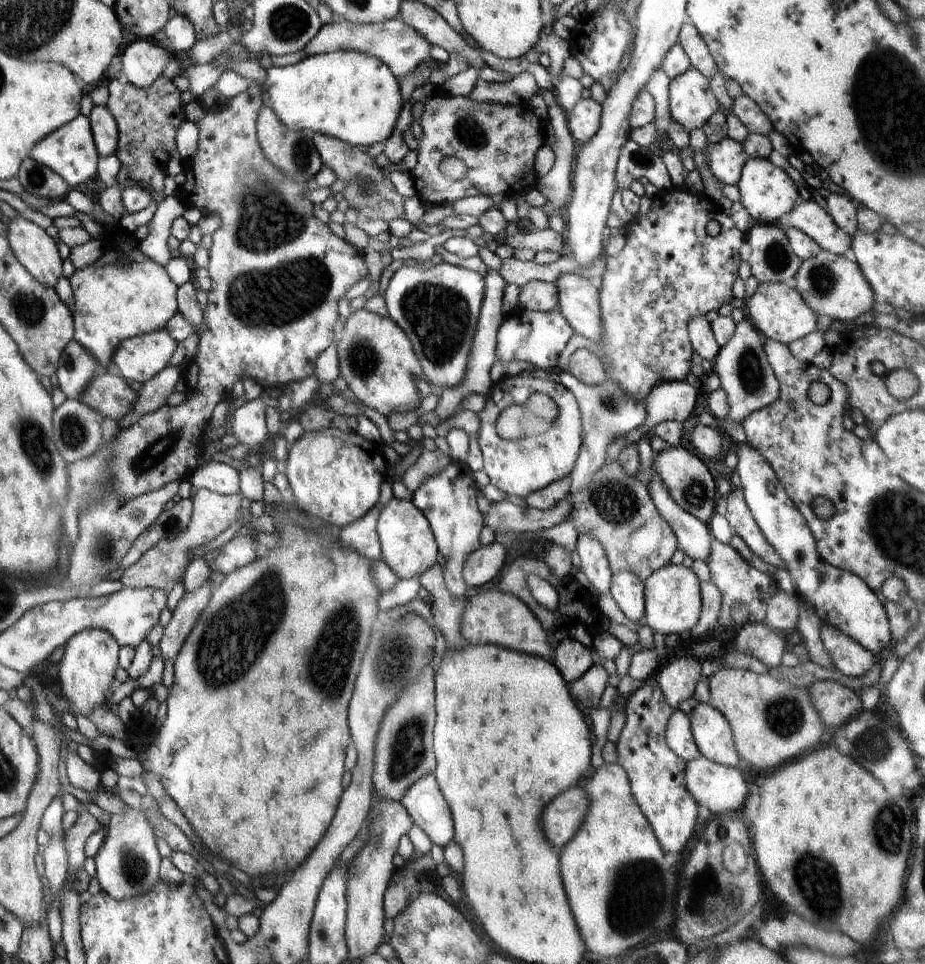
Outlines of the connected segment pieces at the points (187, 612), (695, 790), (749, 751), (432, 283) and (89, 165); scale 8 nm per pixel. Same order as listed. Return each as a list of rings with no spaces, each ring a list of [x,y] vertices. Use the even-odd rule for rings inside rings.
[[[208,578],[201,588],[190,594],[184,594],[180,599],[168,626],[163,628],[163,635],[159,642],[158,648],[164,662],[174,660],[180,652],[181,646],[194,628],[198,617],[208,606],[211,594]]]
[[[702,754],[694,760],[685,761],[685,763],[684,780],[686,790],[698,806],[706,806],[712,812],[712,817],[724,814],[724,812],[738,812],[744,806],[748,796],[748,788],[740,773],[741,770],[721,765]]]
[[[728,667],[710,675],[709,686],[709,704],[729,722],[736,750],[744,765],[766,768],[769,773],[814,748],[825,731],[808,691],[776,680],[768,673]]]
[[[445,262],[428,266],[406,263],[392,276],[385,291],[386,298],[384,298],[388,307],[388,316],[408,336],[414,354],[426,376],[426,389],[434,390],[436,394],[441,395],[446,388],[454,388],[464,380],[466,366],[468,366],[468,354],[470,354],[472,340],[476,334],[484,294],[485,278],[483,276],[472,270],[452,266]]]
[[[79,115],[65,126],[54,130],[31,150],[29,157],[46,166],[48,170],[52,170],[54,174],[58,174],[70,188],[96,179],[99,156],[94,144],[89,118]]]

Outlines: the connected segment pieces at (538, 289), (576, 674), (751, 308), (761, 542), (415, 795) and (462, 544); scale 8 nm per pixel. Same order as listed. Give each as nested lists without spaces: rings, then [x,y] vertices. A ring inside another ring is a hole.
[[[544,281],[527,282],[520,290],[517,307],[544,312],[558,308],[556,285]]]
[[[568,636],[554,646],[552,663],[568,684],[578,680],[594,664],[590,653],[591,648]]]
[[[760,283],[752,298],[746,302],[744,315],[761,335],[785,345],[811,332],[818,331],[816,328],[818,315],[792,288],[792,284]]]
[[[733,489],[726,498],[726,502],[725,519],[732,525],[735,533],[748,545],[748,548],[769,565],[785,569],[784,562],[768,544],[760,527],[756,524],[741,489]]]
[[[433,772],[410,786],[401,803],[413,824],[422,828],[434,844],[444,848],[452,842],[455,830],[451,810]]]
[[[452,461],[440,472],[427,476],[411,498],[412,504],[429,522],[437,544],[437,554],[443,564],[445,585],[457,597],[466,596],[467,584],[463,577],[463,564],[467,556],[481,546],[478,537],[485,526],[476,505],[478,485],[472,474],[473,471],[465,462]]]

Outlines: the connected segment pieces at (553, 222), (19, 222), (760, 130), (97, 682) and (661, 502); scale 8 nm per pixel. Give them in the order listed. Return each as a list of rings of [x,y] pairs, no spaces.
[[[548,105],[548,114],[555,141],[552,150],[555,163],[552,170],[542,178],[540,184],[547,189],[547,202],[556,208],[556,214],[549,217],[549,227],[558,234],[566,233],[566,206],[572,192],[572,173],[574,167],[574,142],[568,130],[565,111],[558,105]]]
[[[20,214],[19,218],[11,219],[10,224],[6,226],[9,245],[20,264],[34,280],[53,288],[63,276],[62,264],[64,264],[56,242],[44,229],[27,221]]]
[[[743,94],[733,99],[733,105],[729,112],[736,115],[736,118],[750,133],[767,136],[773,130],[769,118],[749,96]]]
[[[84,629],[71,636],[59,662],[58,680],[60,680],[63,698],[68,700],[68,712],[74,717],[76,714],[82,714],[86,719],[93,710],[106,702],[106,692],[119,668],[120,649],[118,642],[106,631],[100,629]]]
[[[654,466],[643,478],[652,502],[675,534],[678,548],[693,560],[700,559],[707,563],[714,540],[709,526],[676,504]]]

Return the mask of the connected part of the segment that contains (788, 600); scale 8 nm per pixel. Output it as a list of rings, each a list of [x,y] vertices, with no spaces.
[[[783,589],[778,590],[768,601],[765,622],[780,633],[796,636],[799,621],[799,602],[797,595],[790,595]]]

